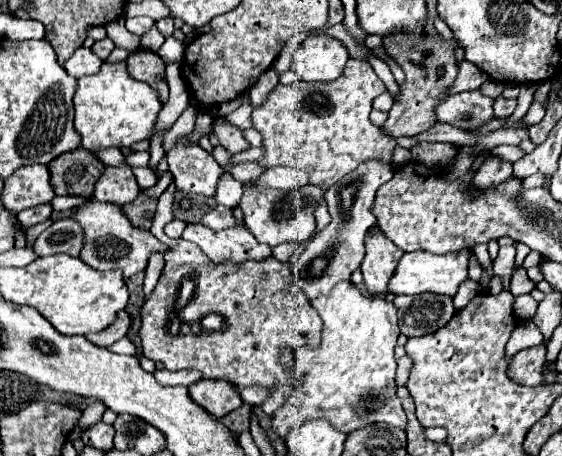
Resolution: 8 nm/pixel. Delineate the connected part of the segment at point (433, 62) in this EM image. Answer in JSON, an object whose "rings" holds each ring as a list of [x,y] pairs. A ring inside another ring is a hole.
{"rings":[[[425,36],[423,40],[417,40],[415,48],[407,48],[403,40],[385,40],[383,44],[385,44],[387,54],[395,58],[395,62],[403,68],[407,80],[405,84],[401,84],[401,96],[393,104],[389,118],[381,130],[391,138],[417,136],[437,122],[435,104],[439,104],[445,98],[443,92],[453,84],[457,76],[459,68],[453,56],[453,48],[447,42],[443,42],[441,36]]]}

